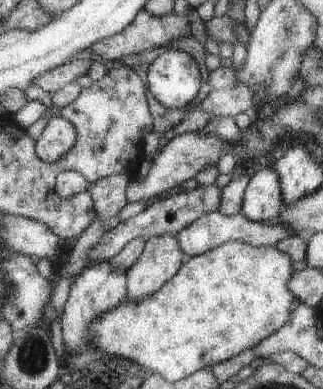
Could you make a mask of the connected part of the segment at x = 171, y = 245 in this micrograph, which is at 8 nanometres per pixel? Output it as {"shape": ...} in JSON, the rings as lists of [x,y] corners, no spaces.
{"shape":[[[165,234],[144,242],[138,262],[127,271],[127,298],[137,303],[157,293],[181,270],[184,252],[175,235]]]}

